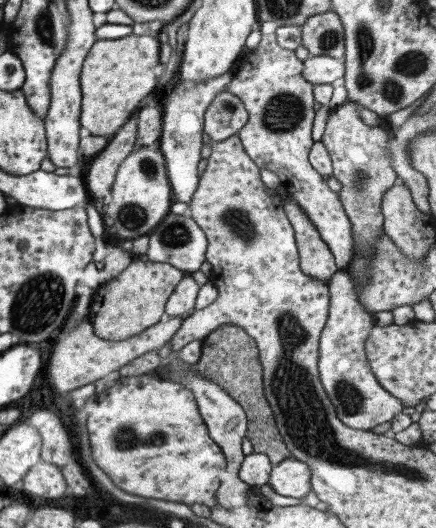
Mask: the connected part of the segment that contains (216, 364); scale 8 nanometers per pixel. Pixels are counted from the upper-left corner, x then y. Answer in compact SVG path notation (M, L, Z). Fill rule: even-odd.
M224 324L202 338L200 356L192 364L192 369L203 379L209 379L220 386L244 410L247 423L245 436L252 444L253 453L264 454L270 460L271 466L290 458L291 454L278 433L272 410L263 394L258 348L255 341L239 326ZM232 390L237 393L232 393Z

